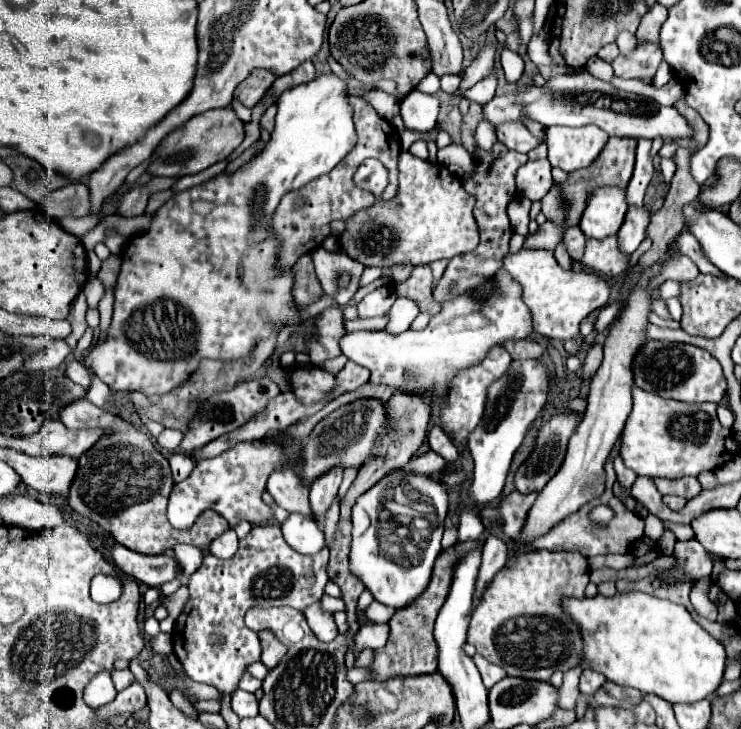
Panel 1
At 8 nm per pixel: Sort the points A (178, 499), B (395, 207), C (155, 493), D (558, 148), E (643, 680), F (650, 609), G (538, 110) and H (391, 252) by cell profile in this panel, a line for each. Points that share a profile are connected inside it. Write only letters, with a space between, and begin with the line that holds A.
A
B H
C
D
E F
G

